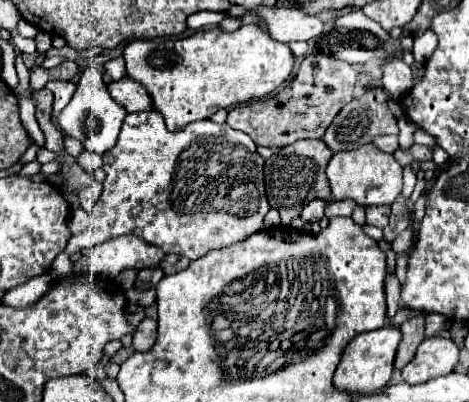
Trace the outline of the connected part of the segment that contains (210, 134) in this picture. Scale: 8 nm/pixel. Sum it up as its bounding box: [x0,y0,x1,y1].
[50,110,270,280]

